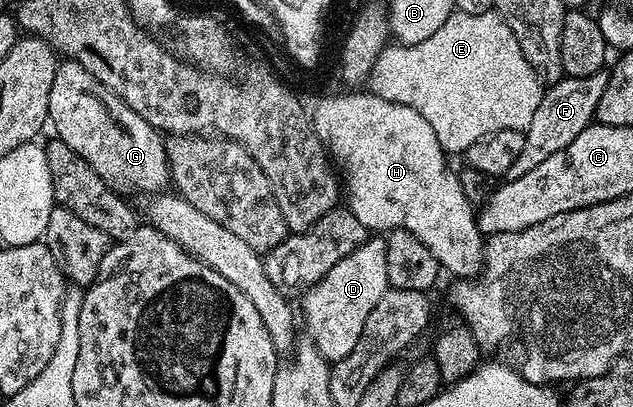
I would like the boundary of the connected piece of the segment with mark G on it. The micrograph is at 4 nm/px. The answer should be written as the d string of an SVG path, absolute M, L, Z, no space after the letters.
M64 59L55 69L53 90L49 90L49 110L47 111L50 127L55 127L54 135L69 150L73 150L93 170L97 170L99 177L108 185L120 184L123 188L136 188L146 194L159 194L168 187L171 178L171 168L167 165L167 145L158 128L145 122L141 114L132 110L115 92L111 92L104 84L97 82L93 74L76 60Z

